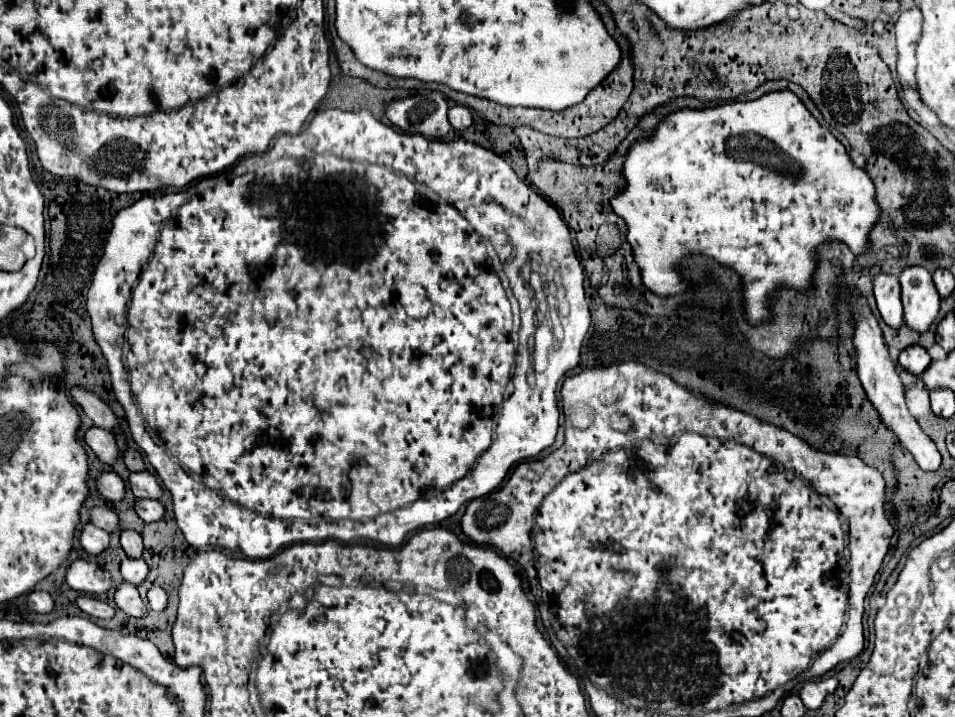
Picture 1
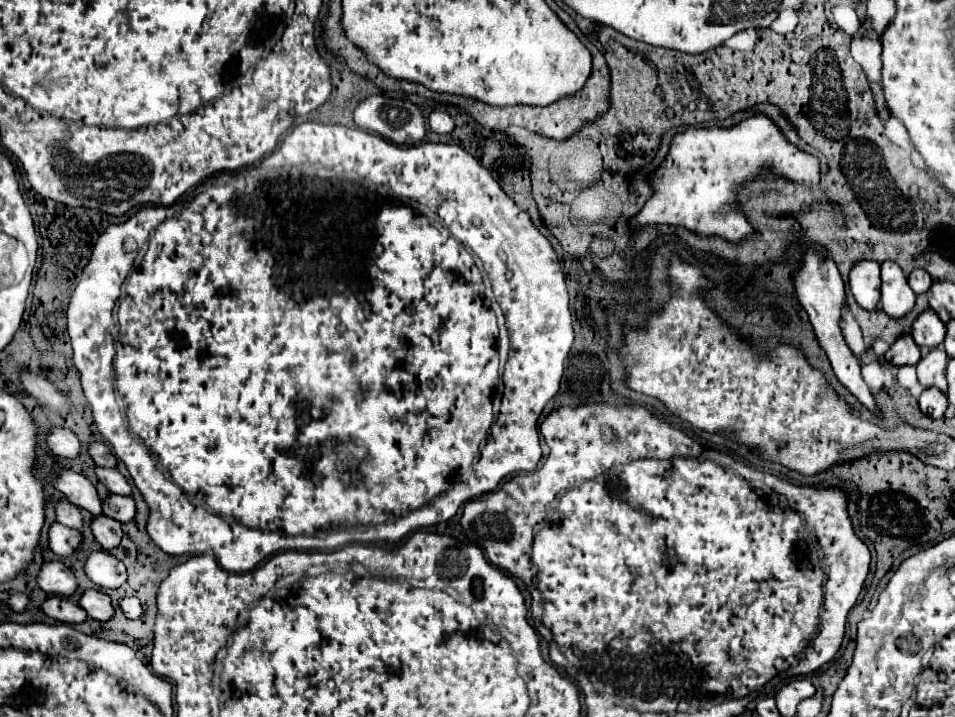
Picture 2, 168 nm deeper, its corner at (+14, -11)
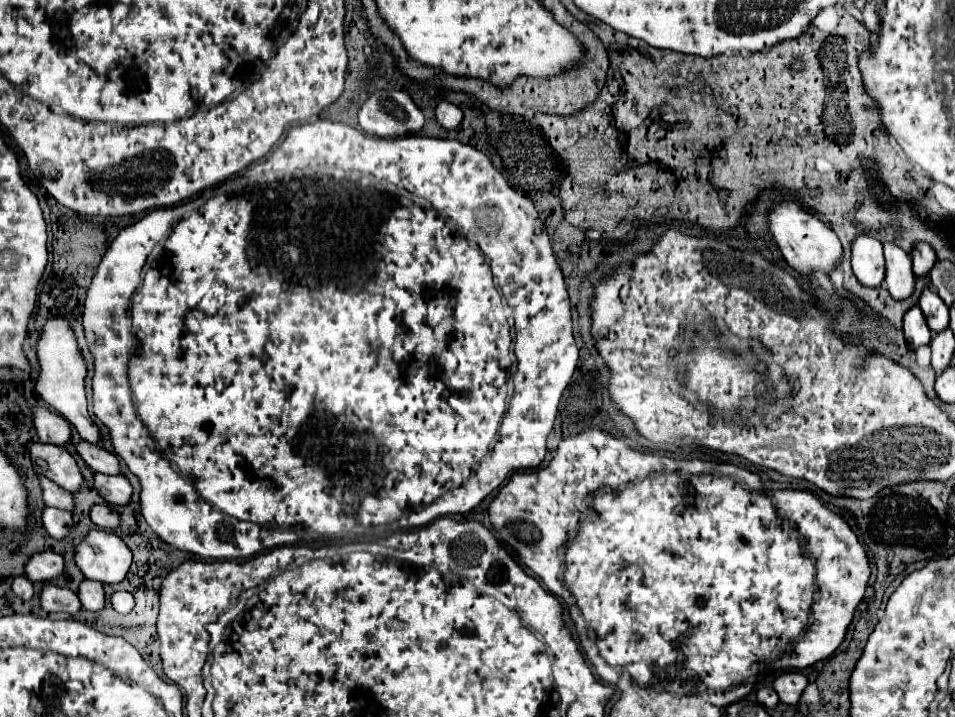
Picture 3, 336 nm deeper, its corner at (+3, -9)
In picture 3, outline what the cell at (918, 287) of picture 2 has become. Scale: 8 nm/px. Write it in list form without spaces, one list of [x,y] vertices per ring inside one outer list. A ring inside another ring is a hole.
[[[925,243],[913,247],[911,259],[913,259],[913,273],[917,277],[925,277],[931,271],[931,267],[935,265],[935,261],[937,261],[937,257],[933,253],[933,247],[925,245]]]

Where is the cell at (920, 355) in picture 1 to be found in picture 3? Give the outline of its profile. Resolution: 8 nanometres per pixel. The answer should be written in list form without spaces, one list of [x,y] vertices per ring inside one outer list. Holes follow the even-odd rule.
[[[913,305],[905,317],[903,317],[903,331],[905,331],[905,339],[907,345],[911,349],[917,349],[919,345],[925,345],[931,341],[931,329],[925,321],[925,315],[921,313],[919,305]]]

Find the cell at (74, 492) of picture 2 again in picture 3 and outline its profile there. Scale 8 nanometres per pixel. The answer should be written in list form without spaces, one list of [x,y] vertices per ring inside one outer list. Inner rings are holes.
[[[33,443],[29,455],[33,461],[33,469],[37,473],[43,473],[45,477],[55,481],[59,487],[67,489],[69,493],[81,489],[83,475],[65,447],[49,445],[49,443]]]

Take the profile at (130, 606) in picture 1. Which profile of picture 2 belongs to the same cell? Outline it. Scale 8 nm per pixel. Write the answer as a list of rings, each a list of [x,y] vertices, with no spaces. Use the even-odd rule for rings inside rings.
[[[84,591],[80,597],[80,607],[96,621],[108,621],[114,615],[112,601],[102,591]]]

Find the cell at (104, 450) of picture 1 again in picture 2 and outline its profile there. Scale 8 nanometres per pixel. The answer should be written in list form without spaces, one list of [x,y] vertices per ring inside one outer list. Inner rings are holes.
[[[52,427],[52,431],[48,433],[48,447],[52,449],[54,455],[66,459],[76,459],[80,457],[82,451],[80,439],[70,429],[62,429],[62,427]]]

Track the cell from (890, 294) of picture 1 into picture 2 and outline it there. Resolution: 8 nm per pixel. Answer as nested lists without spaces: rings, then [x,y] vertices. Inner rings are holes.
[[[874,261],[854,265],[850,271],[850,291],[862,309],[876,311],[880,305],[880,265]]]

